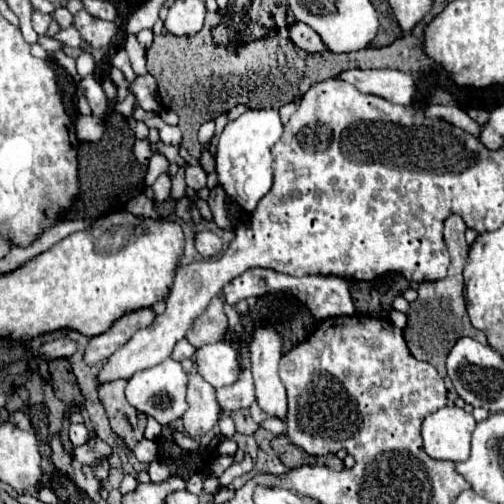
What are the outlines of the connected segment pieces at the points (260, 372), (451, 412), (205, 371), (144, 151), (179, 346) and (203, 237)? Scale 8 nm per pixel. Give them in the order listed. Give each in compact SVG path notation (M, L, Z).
M256 325L250 341L252 373L256 385L256 401L260 409L272 417L286 419L286 389L278 377L282 357L282 335L266 325Z
M442 407L422 423L424 451L432 459L466 461L470 455L470 435L476 427L472 413L460 407Z
M212 343L204 345L194 355L200 375L216 389L232 385L238 379L238 351L230 343Z
M138 139L136 143L134 143L134 155L136 155L136 159L140 161L140 163L148 163L150 161L150 157L152 157L152 149L150 149L150 139Z
M182 339L182 341L178 341L178 343L176 343L176 347L174 347L174 353L172 353L172 357L174 357L176 361L190 359L192 355L194 355L194 351L192 351L192 345L188 343L188 339Z
M200 231L196 233L196 249L202 257L214 257L222 251L222 241L212 231Z

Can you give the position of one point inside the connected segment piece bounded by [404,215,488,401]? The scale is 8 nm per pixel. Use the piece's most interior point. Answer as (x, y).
(438, 318)

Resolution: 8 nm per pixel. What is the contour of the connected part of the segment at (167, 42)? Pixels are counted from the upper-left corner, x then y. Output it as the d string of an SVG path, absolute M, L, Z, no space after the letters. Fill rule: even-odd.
M208 13L204 27L196 35L170 35L162 33L154 37L154 45L146 51L148 73L156 79L160 101L166 109L174 109L180 117L180 129L184 133L182 147L200 157L200 143L196 133L200 125L208 119L216 119L220 113L230 111L234 105L244 103L252 107L276 107L282 103L298 101L310 87L328 77L336 77L348 67L360 69L398 69L398 71L426 71L434 63L424 55L422 41L412 35L402 35L386 47L366 47L352 53L309 53L298 49L288 37L280 35L276 29L262 39L244 43L238 51L228 51L212 41L212 29L222 21L220 13ZM309 56L309 59L308 59ZM309 60L309 63L308 63ZM284 99L284 101L282 101Z

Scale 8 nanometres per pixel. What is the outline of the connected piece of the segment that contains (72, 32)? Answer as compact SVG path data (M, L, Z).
M71 26L69 30L60 30L52 39L56 39L57 41L64 43L66 47L72 48L80 47L82 41L80 34L74 26Z

